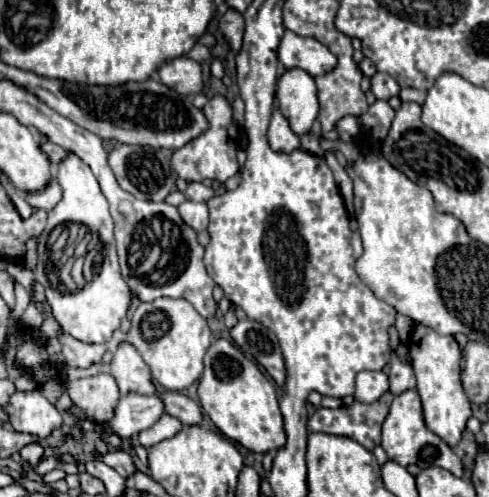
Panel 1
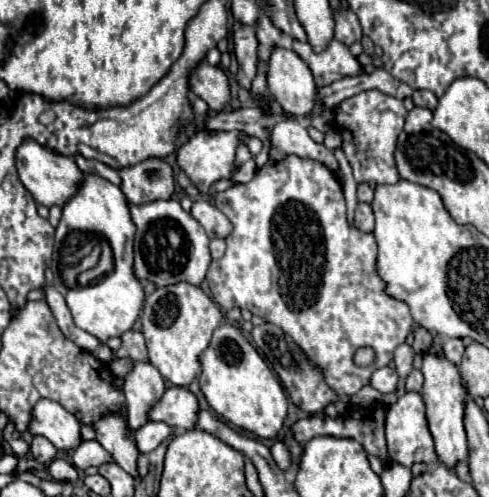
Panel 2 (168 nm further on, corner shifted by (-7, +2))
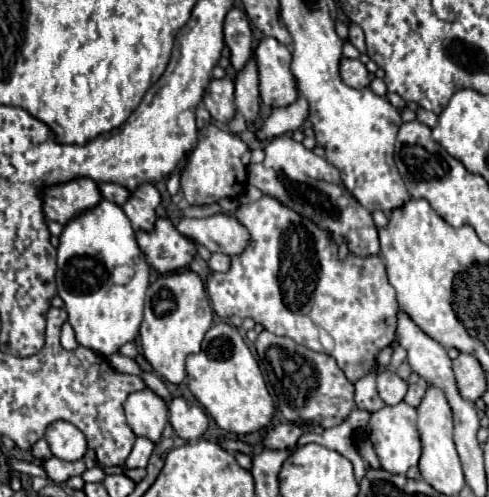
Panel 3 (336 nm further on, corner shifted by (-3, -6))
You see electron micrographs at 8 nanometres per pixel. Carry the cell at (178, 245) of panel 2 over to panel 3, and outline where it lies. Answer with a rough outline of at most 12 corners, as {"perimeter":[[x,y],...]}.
{"perimeter":[[167,218],[137,232],[159,274],[189,268],[195,246]]}

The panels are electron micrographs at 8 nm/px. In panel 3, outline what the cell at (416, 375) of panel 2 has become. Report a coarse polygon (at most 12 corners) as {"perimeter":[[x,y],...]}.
{"perimeter":[[409,384],[405,394],[405,402],[417,408],[425,386],[423,384]]}

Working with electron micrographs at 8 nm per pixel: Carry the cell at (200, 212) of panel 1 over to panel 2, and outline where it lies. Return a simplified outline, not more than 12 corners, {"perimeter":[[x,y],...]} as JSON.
{"perimeter":[[197,200],[191,216],[207,236],[225,238],[231,222],[211,202]]}

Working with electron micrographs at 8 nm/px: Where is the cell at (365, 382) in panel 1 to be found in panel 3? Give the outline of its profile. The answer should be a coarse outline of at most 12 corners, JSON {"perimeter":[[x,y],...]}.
{"perimeter":[[395,372],[377,376],[377,390],[385,404],[403,400],[407,382]]}

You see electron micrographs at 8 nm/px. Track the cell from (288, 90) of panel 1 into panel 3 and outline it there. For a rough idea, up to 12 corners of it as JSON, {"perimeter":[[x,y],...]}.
{"perimeter":[[275,38],[255,48],[263,104],[297,100],[291,52]]}

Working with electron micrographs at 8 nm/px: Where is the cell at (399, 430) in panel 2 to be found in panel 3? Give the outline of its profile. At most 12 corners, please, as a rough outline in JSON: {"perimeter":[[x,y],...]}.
{"perimeter":[[405,402],[371,414],[367,436],[381,466],[419,462],[417,410]]}

